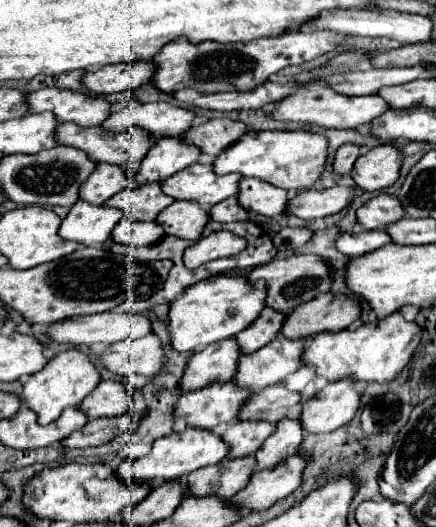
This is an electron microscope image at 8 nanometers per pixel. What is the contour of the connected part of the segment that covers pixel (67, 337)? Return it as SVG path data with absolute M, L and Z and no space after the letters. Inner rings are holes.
M101 312L91 316L75 316L49 326L49 336L55 342L79 344L113 344L125 338L141 338L153 334L151 320L143 314L125 312Z

